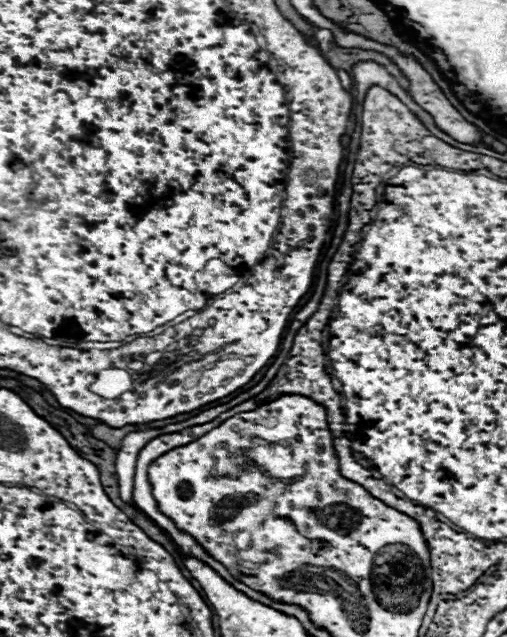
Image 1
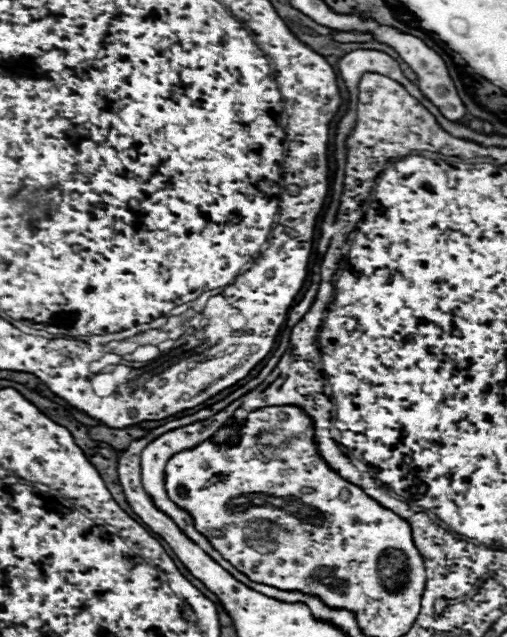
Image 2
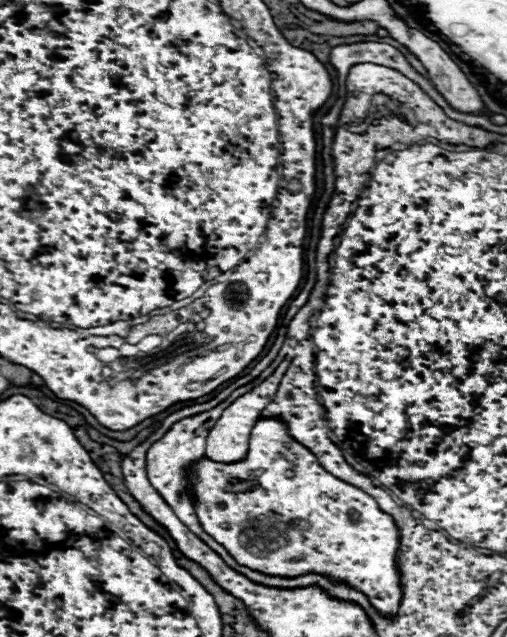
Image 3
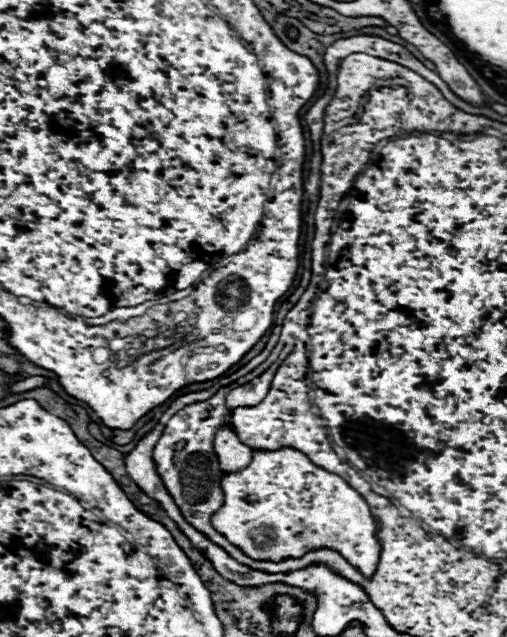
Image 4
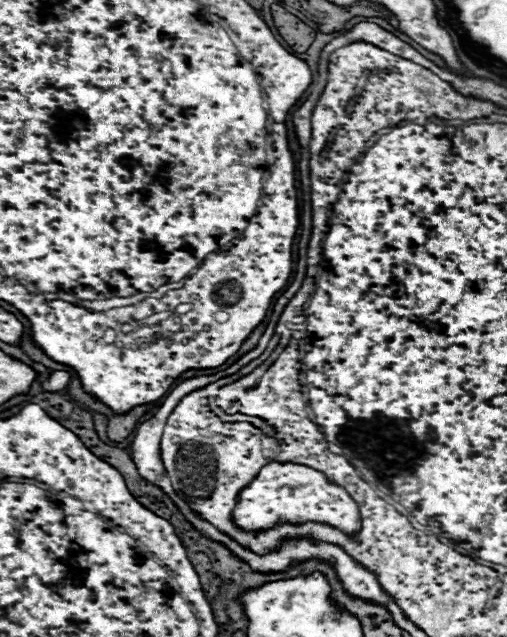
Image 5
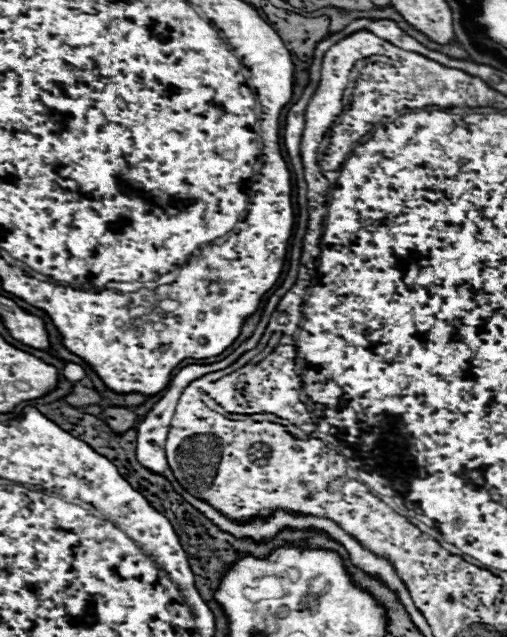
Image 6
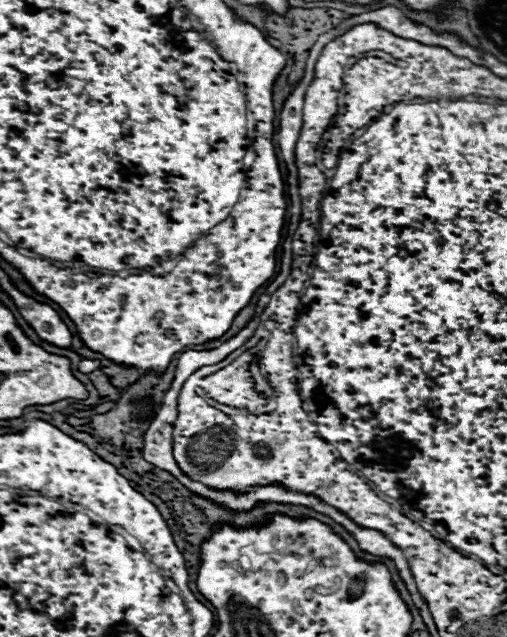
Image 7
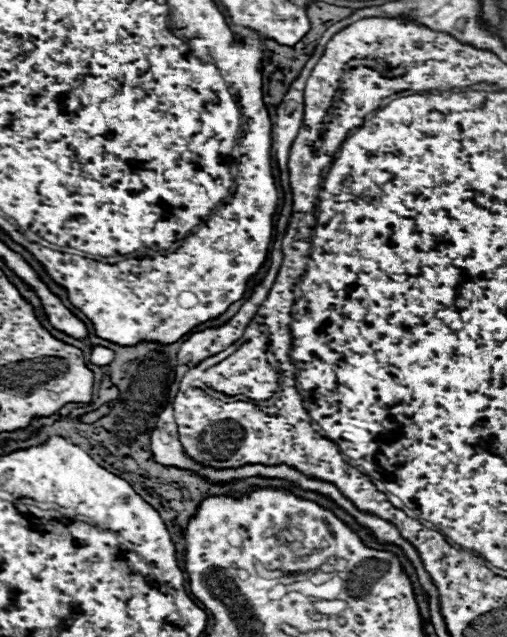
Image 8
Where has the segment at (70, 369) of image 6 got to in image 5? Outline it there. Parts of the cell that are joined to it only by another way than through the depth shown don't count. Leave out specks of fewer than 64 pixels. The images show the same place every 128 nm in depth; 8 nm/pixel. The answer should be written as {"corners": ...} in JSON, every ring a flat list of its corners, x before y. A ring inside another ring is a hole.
{"corners":[[66,370,52,372,52,374,44,380,42,388,44,388,44,390,50,390,50,392,60,392,60,390,64,390,64,388,68,386,68,380,70,380,70,372,66,372]]}

